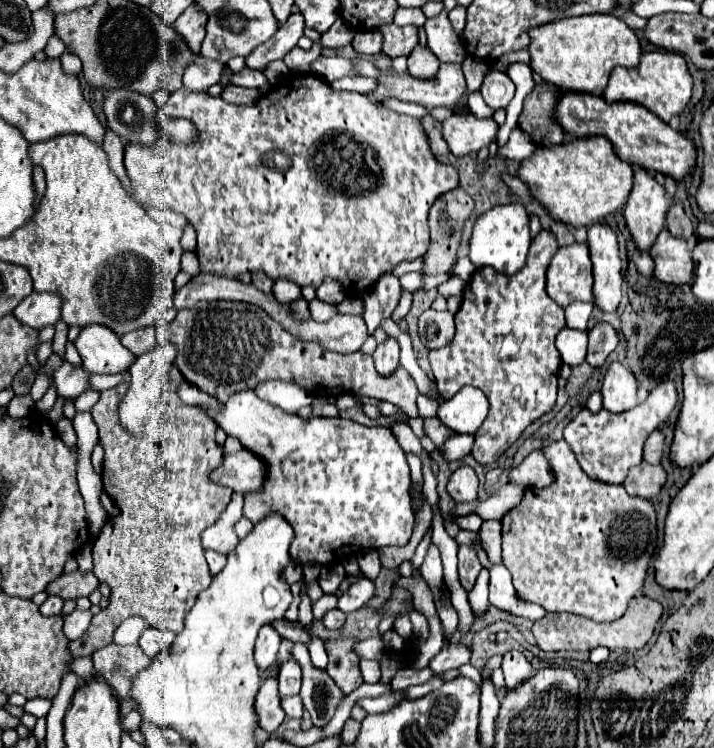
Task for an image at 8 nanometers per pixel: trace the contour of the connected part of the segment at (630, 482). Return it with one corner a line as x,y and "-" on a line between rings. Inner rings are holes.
642,462
640,466
634,466
632,470
628,470
628,476
622,486
630,496
654,498
664,486
664,482
666,482
666,472
662,470
660,464
652,466
648,462

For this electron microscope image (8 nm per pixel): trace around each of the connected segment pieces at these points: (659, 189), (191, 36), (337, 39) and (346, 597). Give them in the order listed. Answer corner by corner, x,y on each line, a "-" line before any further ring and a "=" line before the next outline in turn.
634,166
634,186
624,206
626,226
640,250
648,250
656,236
666,226
666,212
670,208
664,196
664,186
660,186
652,172
=
190,6
176,22
174,30
178,32
180,40
190,48
192,54
200,54
200,44
204,40
204,14
200,14
194,6
=
338,18
332,24
332,28
320,38
320,44
328,44
328,48
344,48
350,44
350,40
352,40
352,30
342,18
=
362,578
362,580
354,582
348,588
348,592
344,592
338,598
338,608
346,614
354,612
354,610
360,610
372,596
374,596
374,582
368,580
368,578

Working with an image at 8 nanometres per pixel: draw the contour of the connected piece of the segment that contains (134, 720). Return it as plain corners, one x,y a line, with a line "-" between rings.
132,709
126,717
122,719
122,726
126,732
131,732
140,727
140,722
142,718
140,716
140,712
136,709

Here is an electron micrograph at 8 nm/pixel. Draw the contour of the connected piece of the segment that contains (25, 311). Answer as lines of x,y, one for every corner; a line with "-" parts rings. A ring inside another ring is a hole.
32,292
16,306
14,316
26,326
30,326
34,330
42,330
42,328
54,326
58,322
60,306
62,306
62,300
56,294

